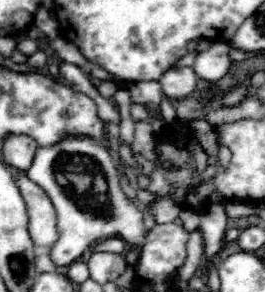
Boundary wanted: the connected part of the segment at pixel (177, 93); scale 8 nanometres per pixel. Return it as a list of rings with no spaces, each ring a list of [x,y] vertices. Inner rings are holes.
[[[184,66],[184,68],[170,68],[168,72],[162,74],[160,84],[162,84],[164,94],[170,100],[182,100],[182,98],[188,98],[196,90],[198,76],[188,66]]]

